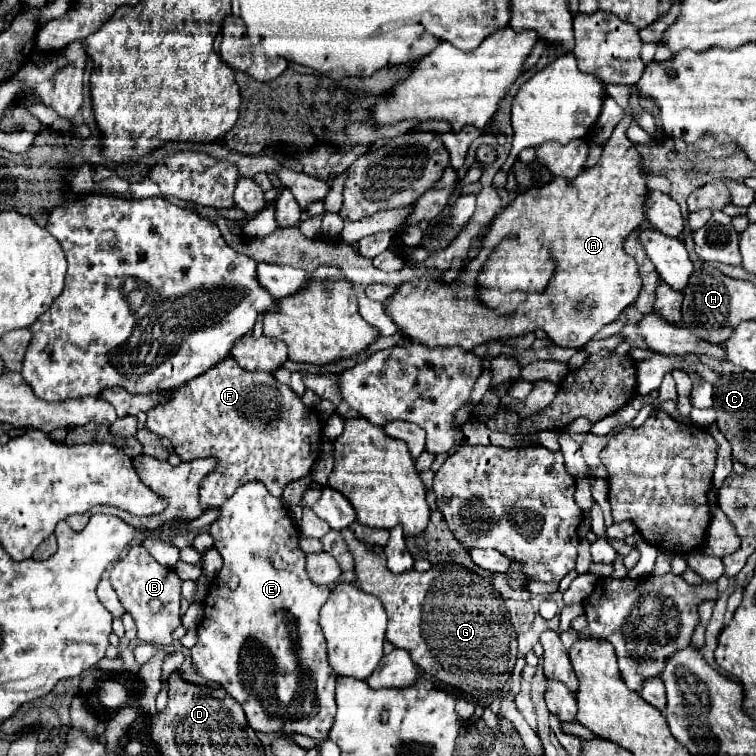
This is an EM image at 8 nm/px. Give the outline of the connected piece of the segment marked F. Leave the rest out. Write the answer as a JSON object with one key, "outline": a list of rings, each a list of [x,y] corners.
{"outline":[[[226,357],[222,363],[218,363],[218,367],[206,371],[206,375],[200,375],[198,379],[192,379],[180,389],[174,389],[172,397],[166,403],[152,407],[146,415],[148,415],[146,427],[152,433],[170,439],[174,451],[182,457],[182,461],[192,461],[198,457],[220,459],[220,465],[202,481],[200,487],[200,499],[204,509],[220,507],[230,495],[234,495],[238,487],[250,481],[264,483],[270,495],[280,499],[282,497],[280,489],[290,481],[306,477],[322,451],[320,415],[314,409],[302,405],[300,397],[288,385],[278,383],[274,375],[266,371],[246,373],[242,371],[242,367],[238,367],[238,363],[234,363],[234,357]]]}

